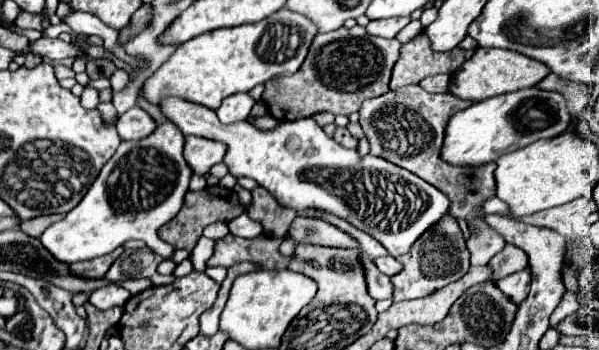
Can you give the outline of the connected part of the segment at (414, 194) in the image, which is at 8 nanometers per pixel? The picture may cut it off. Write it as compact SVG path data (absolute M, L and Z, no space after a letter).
M168 97L164 105L160 105L162 113L170 117L178 125L178 129L184 135L196 135L196 137L206 137L214 141L222 141L228 151L224 155L224 163L228 165L230 173L234 177L250 177L258 181L260 187L270 191L274 199L278 201L280 207L284 209L294 209L296 213L302 213L306 209L318 209L330 215L336 215L340 219L346 219L350 225L356 229L372 235L376 241L380 241L386 251L392 257L398 257L406 253L412 243L440 217L448 211L448 199L444 199L444 193L436 191L432 185L426 185L420 177L414 173L408 173L406 169L400 169L398 165L392 165L390 161L384 161L374 155L360 157L358 151L346 149L334 139L328 139L326 133L316 125L312 117L308 119L298 119L298 121L284 121L278 123L274 129L262 131L254 127L248 121L240 121L236 125L224 125L218 121L216 113L212 109L204 109L202 105L192 105L188 101L180 101L176 97Z

